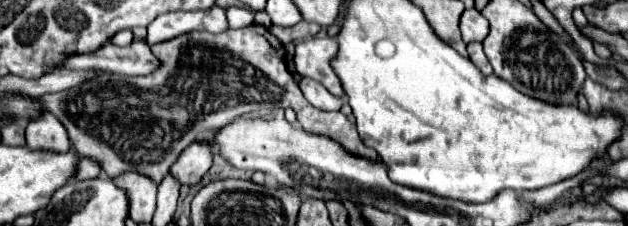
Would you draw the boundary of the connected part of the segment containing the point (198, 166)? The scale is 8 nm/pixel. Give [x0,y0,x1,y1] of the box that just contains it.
[171,142,213,184]

